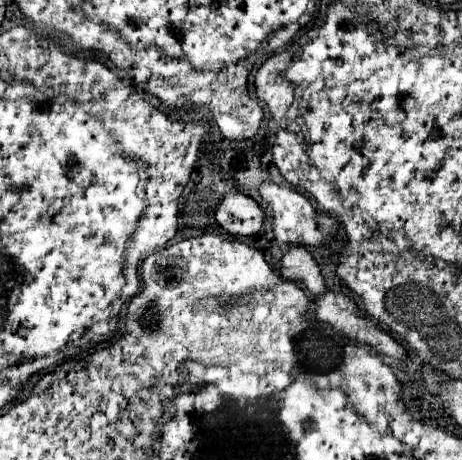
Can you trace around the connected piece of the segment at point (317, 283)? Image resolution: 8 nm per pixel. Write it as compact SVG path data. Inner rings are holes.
M292 247L282 259L282 277L288 281L302 283L312 295L322 295L326 291L326 281L320 273L318 263L304 247Z

